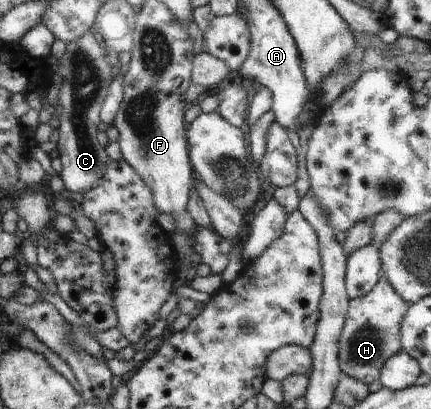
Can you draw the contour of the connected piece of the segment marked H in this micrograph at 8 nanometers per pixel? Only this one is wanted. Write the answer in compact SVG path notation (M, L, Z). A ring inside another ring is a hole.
M382 273L368 295L349 300L348 317L339 345L339 363L344 374L368 385L379 379L383 365L403 348L399 331L408 306Z

